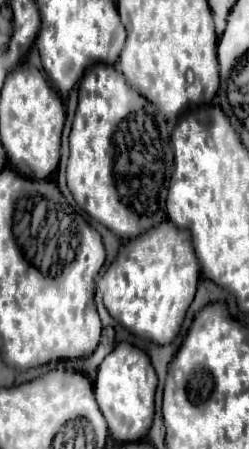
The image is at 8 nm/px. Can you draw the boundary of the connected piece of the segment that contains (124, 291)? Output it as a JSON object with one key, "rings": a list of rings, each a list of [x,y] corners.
{"rings":[[[163,221],[147,235],[131,239],[121,245],[115,261],[107,267],[97,283],[97,291],[103,295],[103,303],[111,317],[119,321],[127,331],[153,343],[171,343],[185,319],[185,313],[195,297],[199,281],[199,261],[191,251],[191,235],[179,231],[169,221]]]}

